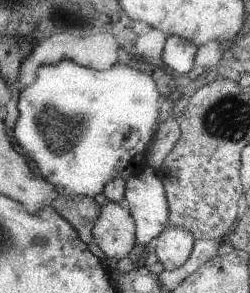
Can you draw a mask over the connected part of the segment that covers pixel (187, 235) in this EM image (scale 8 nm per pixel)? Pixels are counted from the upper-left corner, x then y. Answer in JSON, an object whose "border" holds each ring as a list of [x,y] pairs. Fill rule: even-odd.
{"border":[[[166,223],[163,231],[154,239],[151,250],[160,260],[163,269],[172,271],[188,259],[194,241],[190,232],[168,226]]]}

